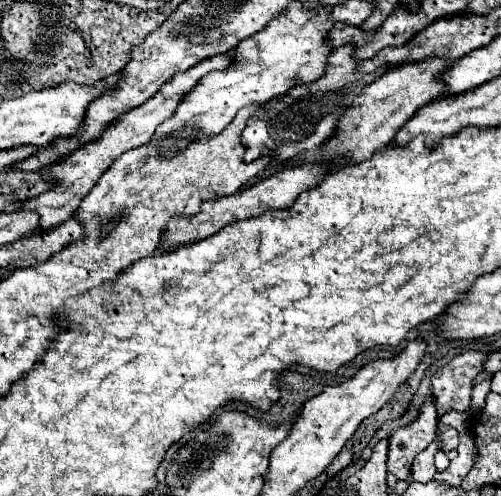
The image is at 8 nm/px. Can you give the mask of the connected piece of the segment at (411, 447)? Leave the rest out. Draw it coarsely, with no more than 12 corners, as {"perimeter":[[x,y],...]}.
{"perimeter":[[436,398],[390,436],[388,472],[410,478],[418,452],[436,436]]}

